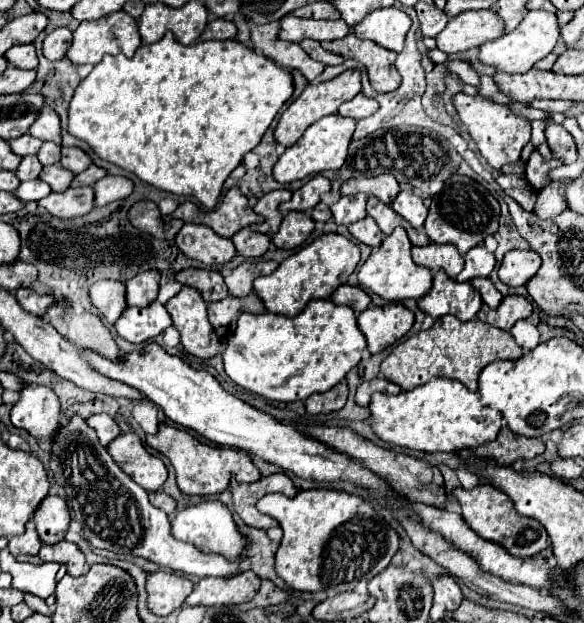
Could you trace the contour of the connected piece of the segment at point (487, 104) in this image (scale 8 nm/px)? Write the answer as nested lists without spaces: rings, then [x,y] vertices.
[[[457,93],[453,95],[453,107],[461,119],[461,123],[467,127],[469,135],[479,147],[479,153],[487,159],[487,163],[493,169],[501,169],[505,163],[519,161],[521,149],[531,139],[531,121],[525,117],[519,117],[511,111],[511,107],[495,103],[491,97],[483,95],[465,95]]]

